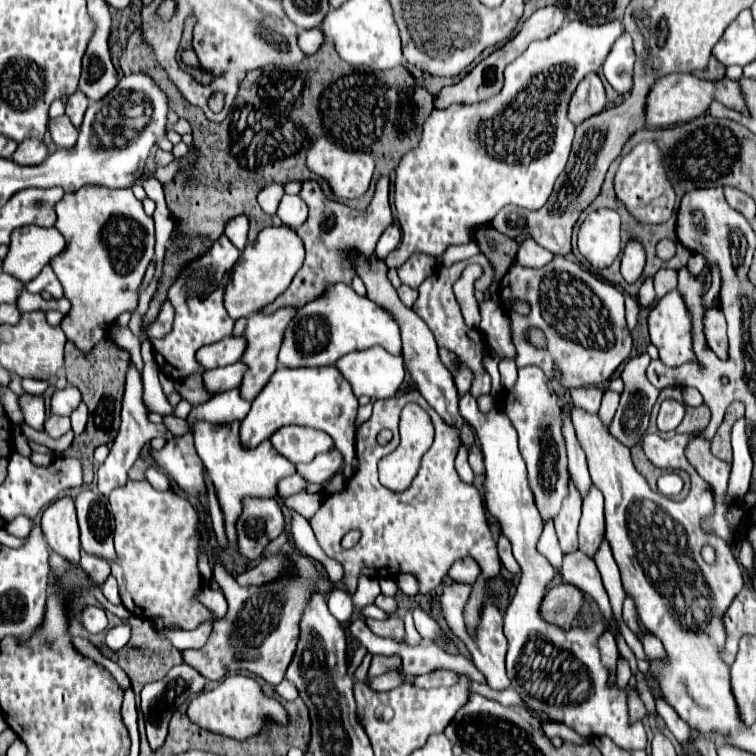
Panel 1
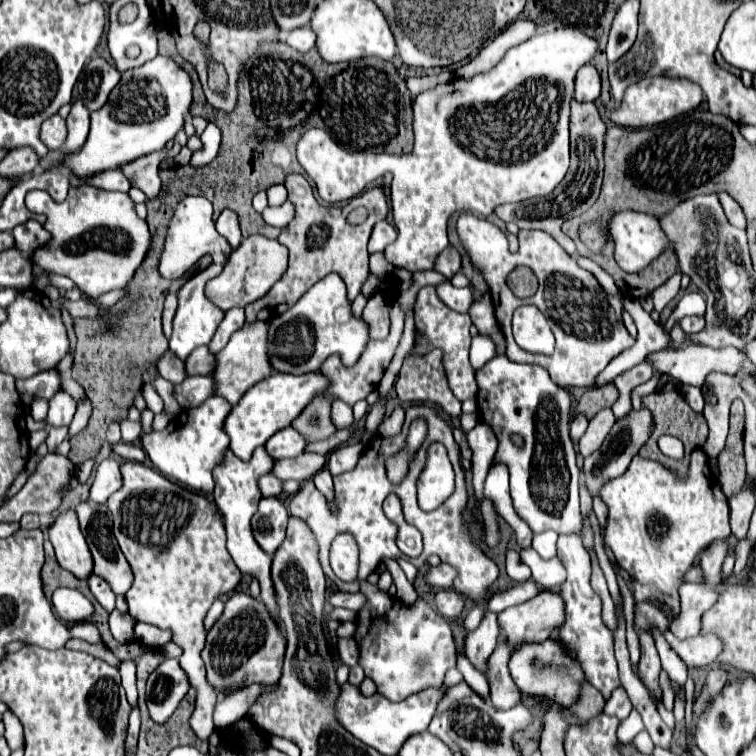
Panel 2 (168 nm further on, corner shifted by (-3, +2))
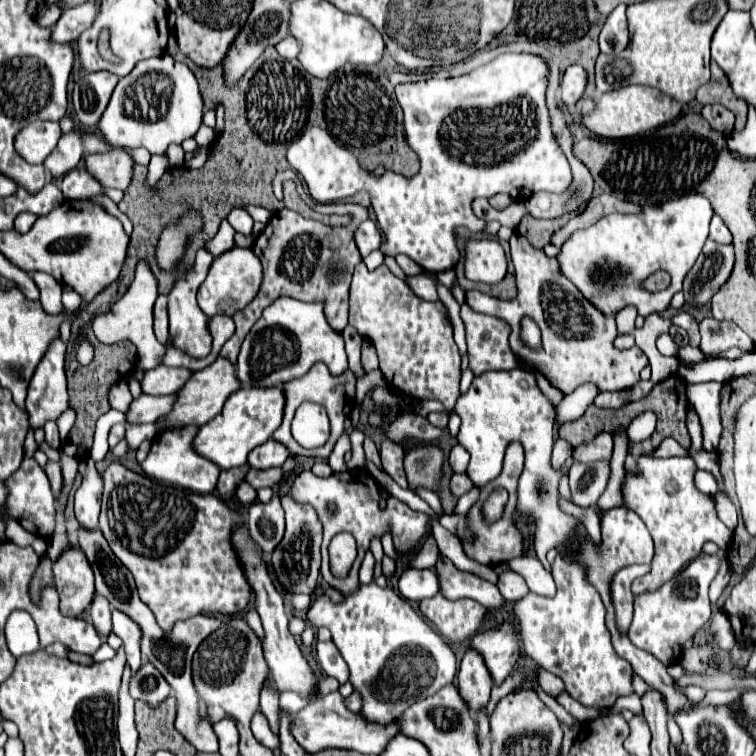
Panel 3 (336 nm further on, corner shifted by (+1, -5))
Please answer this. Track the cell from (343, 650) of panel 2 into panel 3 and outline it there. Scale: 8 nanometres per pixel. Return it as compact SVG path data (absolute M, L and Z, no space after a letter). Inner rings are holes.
M332 641L326 643L316 643L316 657L320 663L320 669L328 675L334 677L338 683L346 683L348 681L348 667L342 659L342 655L338 655L338 649Z

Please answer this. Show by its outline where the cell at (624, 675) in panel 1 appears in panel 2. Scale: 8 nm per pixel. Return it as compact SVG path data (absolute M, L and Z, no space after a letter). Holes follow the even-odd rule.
M622 686L612 692L612 696L606 700L606 706L604 706L604 714L614 716L618 720L624 720L630 714L630 710L632 710L632 702L626 696L626 690Z

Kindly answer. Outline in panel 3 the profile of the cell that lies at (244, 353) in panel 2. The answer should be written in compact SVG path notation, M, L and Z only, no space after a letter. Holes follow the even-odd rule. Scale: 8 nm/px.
M222 357L216 359L216 361L214 361L212 365L208 365L206 369L196 371L196 373L184 383L184 387L176 393L174 407L172 407L170 415L164 417L164 425L160 427L160 425L156 423L158 433L160 433L162 429L180 429L180 427L186 427L186 425L196 425L196 427L200 427L202 423L208 423L214 415L218 415L218 411L222 411L224 399L228 399L238 387L240 387L240 383L238 383L234 365L232 365L232 363L226 363L226 359L222 359Z

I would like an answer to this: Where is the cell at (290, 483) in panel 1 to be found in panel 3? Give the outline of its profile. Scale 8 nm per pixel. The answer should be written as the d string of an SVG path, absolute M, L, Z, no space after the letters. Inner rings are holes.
M242 481L242 483L238 485L238 489L236 489L236 499L246 507L246 505L250 505L250 503L256 501L256 489L250 487L250 485L246 485L246 483Z

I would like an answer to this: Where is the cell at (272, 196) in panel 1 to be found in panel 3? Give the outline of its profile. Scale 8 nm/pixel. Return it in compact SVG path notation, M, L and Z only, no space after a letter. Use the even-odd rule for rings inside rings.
M232 209L230 215L226 217L226 221L228 221L238 233L242 233L242 235L250 235L250 233L252 233L254 221L252 221L252 217L250 217L246 211L242 211L242 209Z

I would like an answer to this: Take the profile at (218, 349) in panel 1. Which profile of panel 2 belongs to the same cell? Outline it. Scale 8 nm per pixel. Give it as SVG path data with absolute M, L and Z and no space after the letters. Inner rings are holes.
M198 346L186 360L186 372L188 376L196 376L196 374L212 374L216 368L216 354L210 352L208 346Z

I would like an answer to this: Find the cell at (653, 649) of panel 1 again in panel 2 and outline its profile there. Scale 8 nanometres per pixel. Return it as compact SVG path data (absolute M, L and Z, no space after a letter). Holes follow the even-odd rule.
M666 630L666 640L688 668L710 666L716 660L718 652L722 652L722 644L718 644L716 636L696 636L680 640L670 630Z

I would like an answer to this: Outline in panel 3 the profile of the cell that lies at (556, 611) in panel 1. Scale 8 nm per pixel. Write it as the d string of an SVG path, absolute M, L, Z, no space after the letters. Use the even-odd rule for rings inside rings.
M510 623L478 633L470 641L470 649L482 655L494 685L504 683L520 657L520 641L516 629Z

